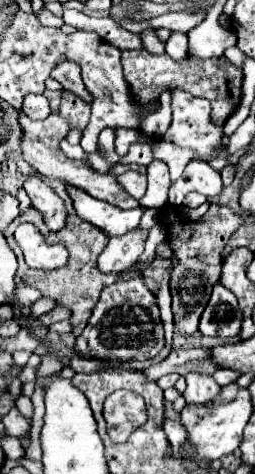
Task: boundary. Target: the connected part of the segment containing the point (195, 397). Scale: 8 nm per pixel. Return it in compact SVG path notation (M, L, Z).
M191 372L191 374L185 374L185 382L187 382L187 390L183 392L183 396L187 398L187 404L209 402L219 392L219 384L209 374Z

